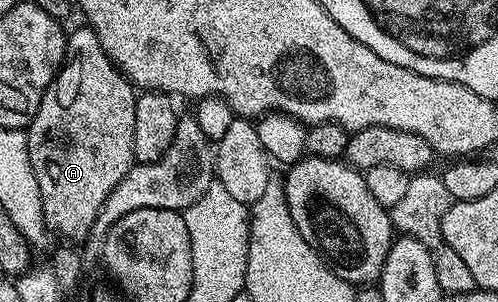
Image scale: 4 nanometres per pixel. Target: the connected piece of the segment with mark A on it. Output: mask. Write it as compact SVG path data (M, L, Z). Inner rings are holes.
M86 24L80 26L80 30L67 34L63 65L55 73L30 126L25 130L33 176L37 176L37 188L41 188L41 208L47 229L52 235L60 234L71 244L90 238L93 220L97 220L97 212L101 212L105 200L109 200L109 192L113 192L113 188L121 184L121 176L136 165L133 152L136 87L116 68L113 60L109 60L95 31Z

